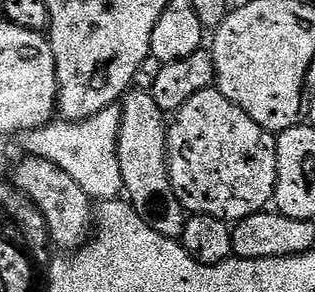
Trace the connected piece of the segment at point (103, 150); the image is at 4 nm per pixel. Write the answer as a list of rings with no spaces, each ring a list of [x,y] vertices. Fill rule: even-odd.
[[[113,104],[105,111],[97,114],[90,123],[73,127],[64,143],[63,153],[59,157],[59,165],[70,180],[79,184],[92,199],[115,199],[120,196],[119,160],[117,159],[117,143],[119,142],[119,123],[122,108]]]

